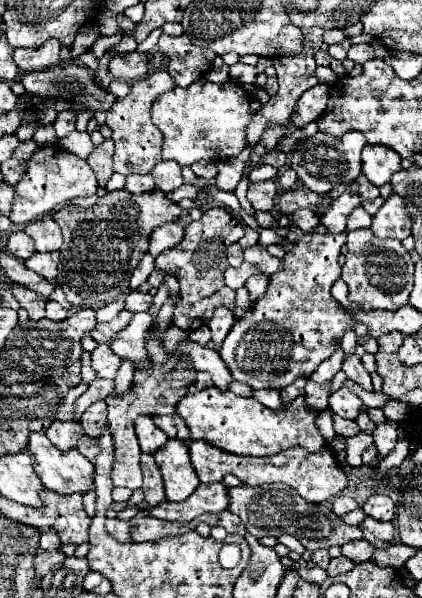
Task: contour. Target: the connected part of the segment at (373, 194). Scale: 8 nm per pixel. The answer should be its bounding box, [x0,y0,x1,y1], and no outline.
[358,176,380,200]

